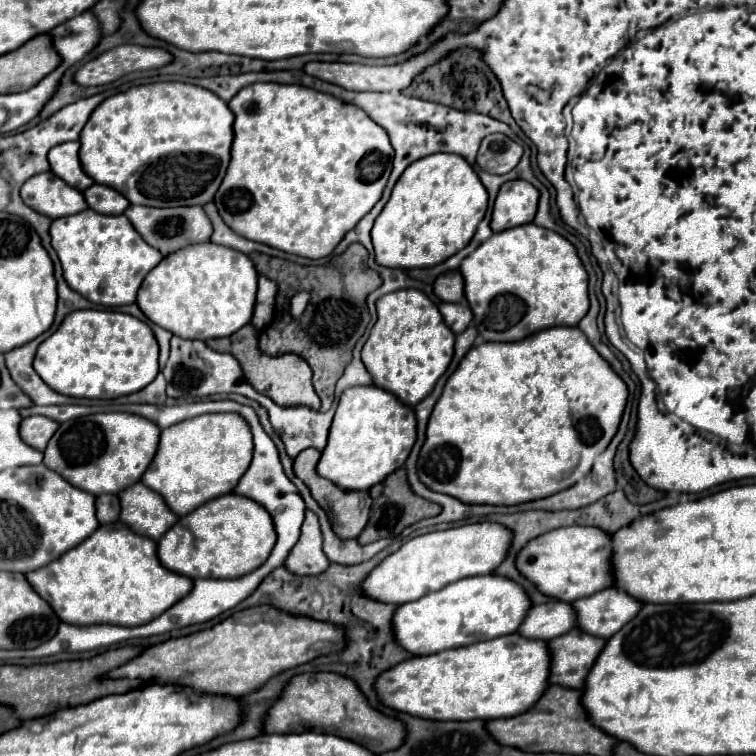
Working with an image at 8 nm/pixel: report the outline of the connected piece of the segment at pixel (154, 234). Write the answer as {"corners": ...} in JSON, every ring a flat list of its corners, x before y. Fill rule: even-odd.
{"corners":[[130,205,124,215,130,219,130,223,136,227,136,231,142,235,142,239,158,249,162,255,170,255,182,247,210,241,212,237,212,223,208,215,204,215,202,207,172,207,172,209,156,209,156,207,144,207,144,205]]}

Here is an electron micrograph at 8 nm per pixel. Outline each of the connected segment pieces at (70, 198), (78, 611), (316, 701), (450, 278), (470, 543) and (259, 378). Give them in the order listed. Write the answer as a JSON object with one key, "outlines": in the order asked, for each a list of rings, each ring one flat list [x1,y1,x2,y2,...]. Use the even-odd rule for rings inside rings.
{"outlines":[[[52,171,30,177,22,185,20,195,28,207,50,219,74,215,88,209,84,195,74,187,68,187,68,183,64,183]],[[120,521,100,525,84,543,64,553,48,567,28,573,26,579,64,623,112,623,124,627,136,627,156,619,156,615,162,615,172,603,184,599,194,583,162,567,156,555,156,543,144,539,144,535,132,533,132,529,124,527]],[[302,673,290,679,282,697,266,715,266,733,332,733,344,739,352,739,376,755,394,751,404,743,404,723,400,719,388,717,374,707,360,691,354,679,338,673]],[[458,269,442,273,434,281,434,293,438,299,448,303,458,303,464,299,464,281]],[[472,523,446,531,434,531,404,543,396,553,388,555,364,581,364,591,384,603,416,601,448,583,464,577,492,573,508,555,514,533,500,523]],[[244,325,242,329,238,329,236,333,224,337,224,339,212,339,206,341,214,351,224,351,234,355,240,365,242,371,248,379,248,383,252,383,252,387,264,395,268,395,272,401,276,401,278,405,308,405,312,409,320,409,320,397,316,395,314,387,312,387,312,371,308,367,308,363,292,353,280,355,280,357,270,357,270,355,262,355,258,343,256,343,256,335,258,331,252,325]]]}

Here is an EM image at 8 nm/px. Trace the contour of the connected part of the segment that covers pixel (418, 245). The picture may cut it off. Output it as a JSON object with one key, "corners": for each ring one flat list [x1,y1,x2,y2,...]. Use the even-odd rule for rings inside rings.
{"corners":[[430,155,408,165,372,229,376,261,384,267,434,267,472,239,488,209,488,191,472,165,458,155]]}

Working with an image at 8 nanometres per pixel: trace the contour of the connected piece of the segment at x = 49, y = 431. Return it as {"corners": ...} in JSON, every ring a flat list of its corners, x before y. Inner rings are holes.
{"corners":[[26,417,20,423,20,437,30,447,44,451,50,437,56,433,56,429,58,429,58,423,48,417]]}

